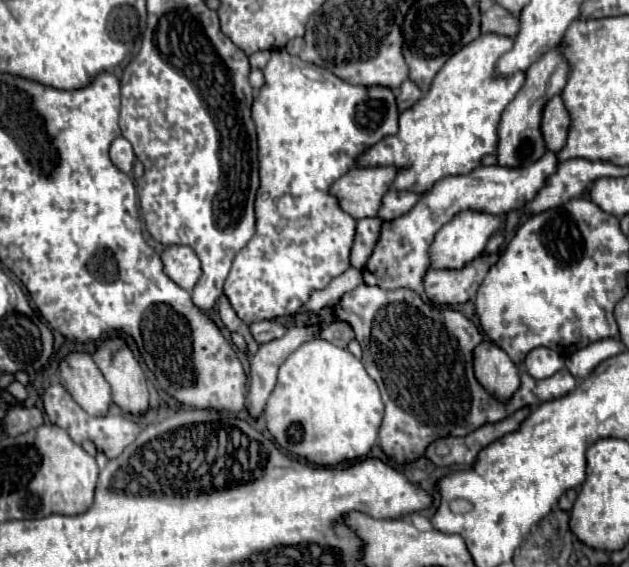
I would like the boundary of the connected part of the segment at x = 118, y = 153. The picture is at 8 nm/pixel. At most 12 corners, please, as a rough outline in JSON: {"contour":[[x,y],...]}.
{"contour":[[123,136],[109,148],[111,162],[125,174],[133,170],[133,148]]}

